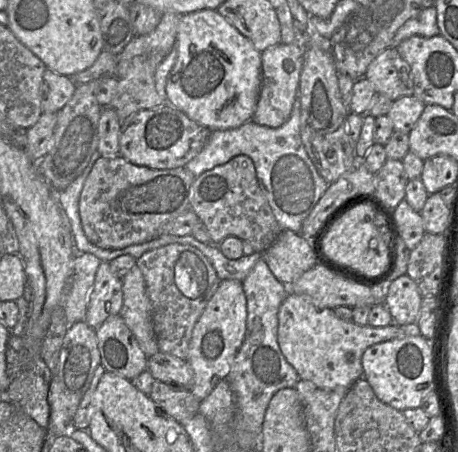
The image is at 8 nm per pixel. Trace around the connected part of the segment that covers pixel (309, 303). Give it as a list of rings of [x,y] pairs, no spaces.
[[[290,293],[278,311],[278,345],[287,362],[296,370],[299,379],[313,382],[322,389],[351,387],[363,377],[362,356],[365,350],[381,342],[406,335],[421,335],[414,325],[385,327],[360,326],[336,316],[333,309],[319,308],[307,295]]]

